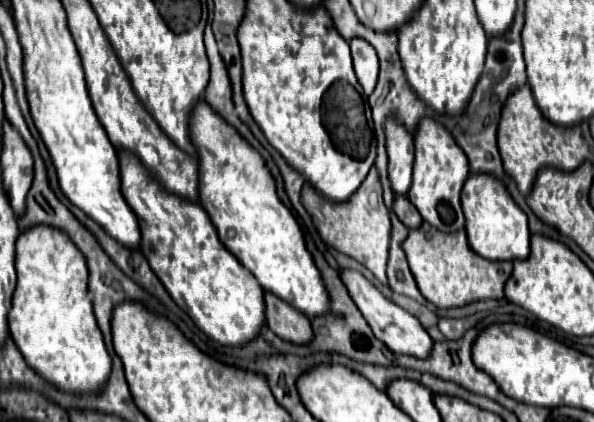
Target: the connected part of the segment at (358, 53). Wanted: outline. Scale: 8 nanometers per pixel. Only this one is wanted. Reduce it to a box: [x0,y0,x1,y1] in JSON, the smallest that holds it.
[349,37,379,95]

